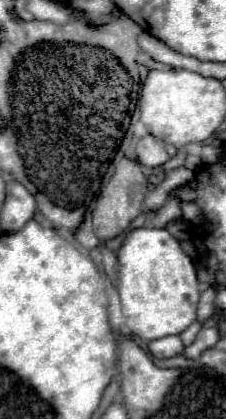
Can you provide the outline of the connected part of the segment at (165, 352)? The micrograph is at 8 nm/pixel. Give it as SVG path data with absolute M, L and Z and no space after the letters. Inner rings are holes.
M165 336L165 338L159 338L159 340L151 340L149 342L149 352L155 356L155 358L171 358L171 356L177 356L183 352L183 342L179 336Z

